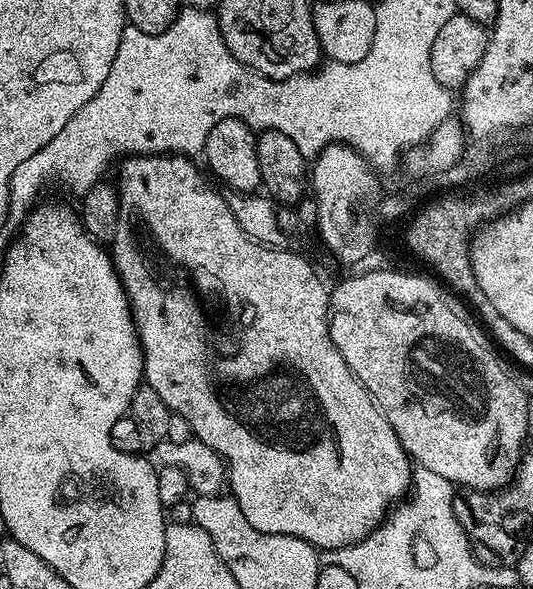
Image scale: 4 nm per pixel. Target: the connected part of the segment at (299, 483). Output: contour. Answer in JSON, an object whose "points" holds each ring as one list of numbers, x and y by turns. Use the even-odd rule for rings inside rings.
{"points":[[163,153,132,155,117,164,118,224,112,240,112,258,118,268,118,278,126,288,126,296,130,298,138,342,142,344,145,386,156,389,160,401,164,401,173,414,188,421,191,436,204,441,208,449,221,457,226,465,229,494,240,505,240,513,244,513,252,529,300,537,322,551,335,551,358,543,365,535,371,535,391,508,409,492,412,460,386,418,378,412,374,398,362,388,362,382,354,376,340,349,330,340,330,291,314,272,313,265,294,251,278,251,282,249,248,238,244,229,240,229,227,196,222,196,213,187,215,184,207,178,203,168,198,168,194,162,193,158,181,153]]}

